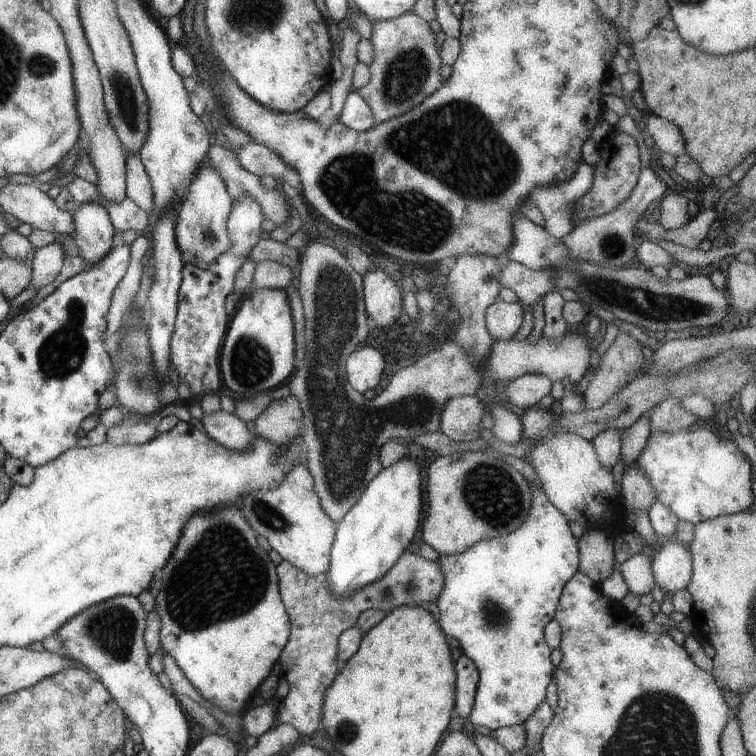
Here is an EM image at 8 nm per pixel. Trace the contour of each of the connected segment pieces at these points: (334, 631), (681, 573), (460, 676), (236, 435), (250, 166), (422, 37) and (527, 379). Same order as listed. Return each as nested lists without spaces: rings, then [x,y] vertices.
[[[405,552],[384,576],[341,599],[330,593],[326,573],[311,575],[287,560],[281,561],[276,568],[281,599],[291,622],[288,642],[279,656],[284,667],[282,677],[289,682],[290,690],[279,702],[273,727],[288,723],[295,726],[300,735],[310,736],[321,726],[325,690],[338,676],[341,667],[337,661],[340,634],[354,627],[359,614],[368,609],[380,609],[387,615],[396,607],[425,606],[430,601],[435,602],[443,588],[443,570],[436,561]]]
[[[670,541],[662,550],[654,553],[651,559],[654,584],[658,584],[665,593],[675,595],[690,584],[693,558],[689,548]]]
[[[462,653],[455,662],[455,671],[457,674],[455,709],[462,718],[469,720],[475,701],[479,672],[475,662]]]
[[[222,409],[213,413],[204,413],[201,418],[205,433],[219,442],[222,446],[235,451],[249,449],[250,443],[258,437],[251,434],[246,423],[234,413],[228,413]]]
[[[254,142],[242,145],[235,155],[248,172],[259,177],[267,174],[279,181],[288,170],[292,170],[273,150]]]
[[[408,11],[399,17],[374,22],[370,41],[374,58],[369,64],[371,79],[356,92],[370,105],[375,122],[381,123],[404,114],[428,98],[441,84],[441,58],[430,23]]]
[[[526,373],[512,379],[505,390],[511,404],[526,410],[538,405],[541,398],[548,396],[552,384],[553,380],[545,374]]]

